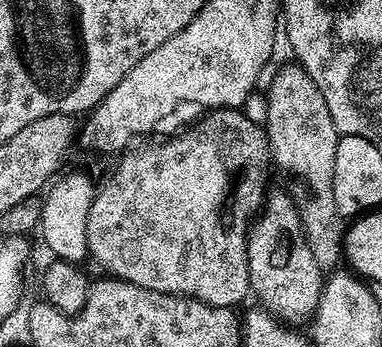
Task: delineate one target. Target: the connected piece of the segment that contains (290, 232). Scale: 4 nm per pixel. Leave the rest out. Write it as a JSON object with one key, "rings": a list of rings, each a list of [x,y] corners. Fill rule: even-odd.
{"rings":[[[286,192],[275,193],[271,198],[270,196],[266,198],[261,212],[254,218],[246,234],[245,281],[250,292],[252,289],[259,296],[258,304],[283,323],[295,323],[291,321],[299,321],[302,317],[310,318],[319,305],[319,296],[325,284],[325,277],[317,267],[317,259],[313,259],[313,251],[309,251],[309,243],[303,234],[303,224],[295,209],[295,202]]]}

